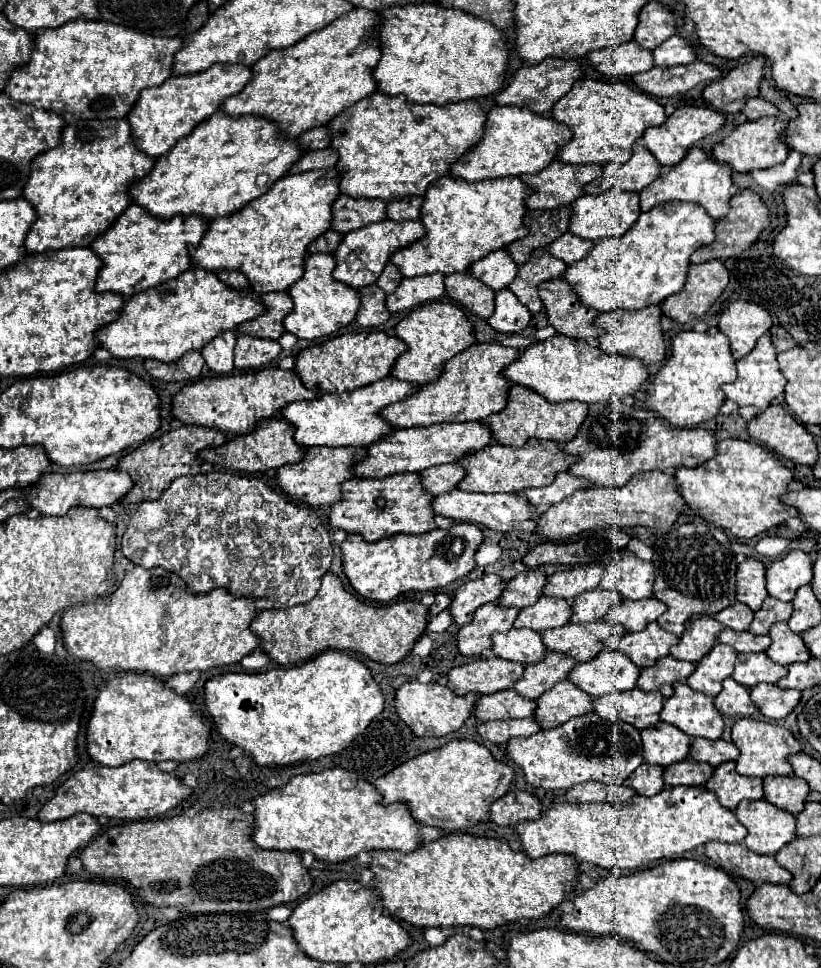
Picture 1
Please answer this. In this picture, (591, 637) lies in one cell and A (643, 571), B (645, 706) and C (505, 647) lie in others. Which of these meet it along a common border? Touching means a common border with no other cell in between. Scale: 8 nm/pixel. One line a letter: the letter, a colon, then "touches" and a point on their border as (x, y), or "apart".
A: apart
B: apart
C: touches (543, 643)

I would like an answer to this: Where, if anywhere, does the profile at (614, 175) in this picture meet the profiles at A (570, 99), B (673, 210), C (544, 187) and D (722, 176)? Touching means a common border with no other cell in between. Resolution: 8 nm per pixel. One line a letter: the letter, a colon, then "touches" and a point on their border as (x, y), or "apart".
A: touches (631, 155)
B: apart
C: touches (595, 179)
D: touches (653, 181)

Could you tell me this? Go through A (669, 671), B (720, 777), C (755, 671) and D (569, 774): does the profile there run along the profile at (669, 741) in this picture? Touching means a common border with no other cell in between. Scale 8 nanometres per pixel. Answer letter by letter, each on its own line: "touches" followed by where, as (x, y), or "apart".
A: apart
B: apart
C: apart
D: touches (642, 747)

